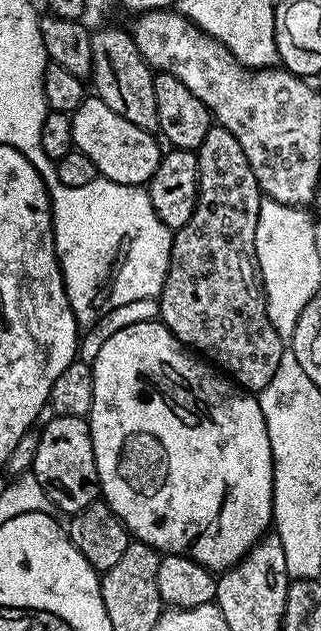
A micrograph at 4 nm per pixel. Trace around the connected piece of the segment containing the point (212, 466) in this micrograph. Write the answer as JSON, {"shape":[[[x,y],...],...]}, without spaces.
{"shape":[[[161,321],[136,323],[112,333],[93,361],[92,409],[88,416],[92,433],[92,449],[96,453],[96,469],[101,498],[120,517],[127,531],[139,543],[147,543],[159,553],[189,555],[208,570],[221,573],[230,570],[251,551],[274,521],[274,462],[272,441],[268,441],[268,425],[257,398],[241,388],[205,358],[187,349]]]}

